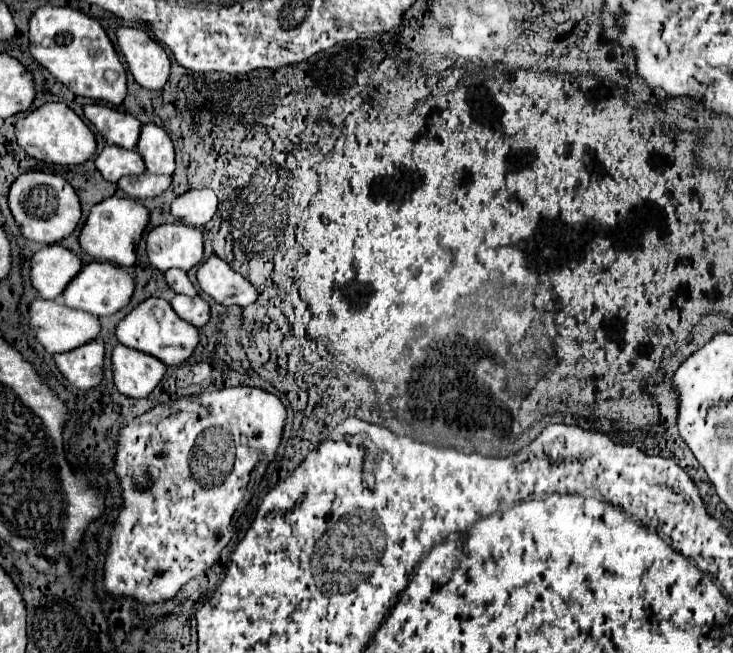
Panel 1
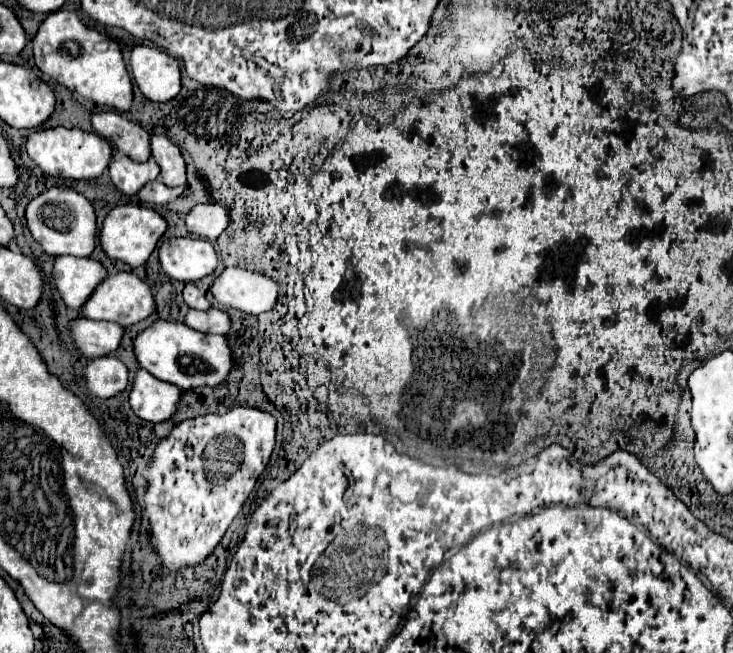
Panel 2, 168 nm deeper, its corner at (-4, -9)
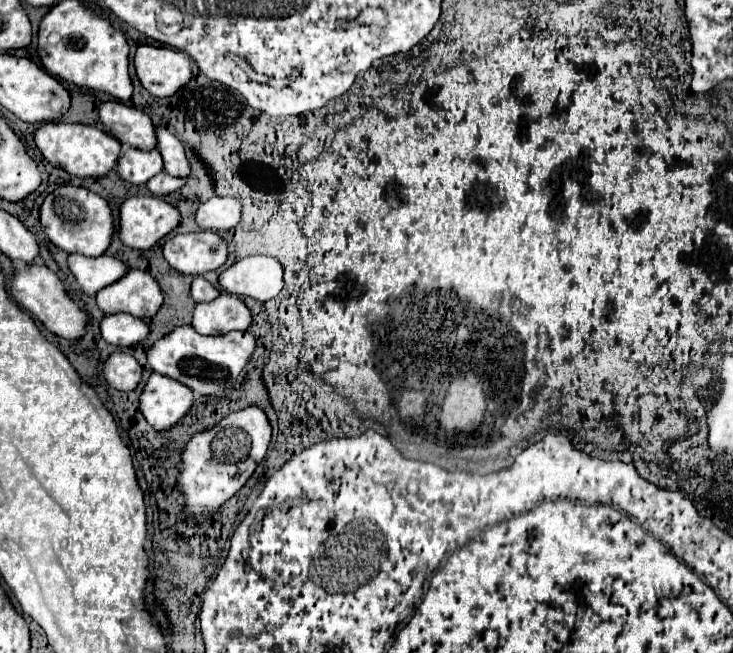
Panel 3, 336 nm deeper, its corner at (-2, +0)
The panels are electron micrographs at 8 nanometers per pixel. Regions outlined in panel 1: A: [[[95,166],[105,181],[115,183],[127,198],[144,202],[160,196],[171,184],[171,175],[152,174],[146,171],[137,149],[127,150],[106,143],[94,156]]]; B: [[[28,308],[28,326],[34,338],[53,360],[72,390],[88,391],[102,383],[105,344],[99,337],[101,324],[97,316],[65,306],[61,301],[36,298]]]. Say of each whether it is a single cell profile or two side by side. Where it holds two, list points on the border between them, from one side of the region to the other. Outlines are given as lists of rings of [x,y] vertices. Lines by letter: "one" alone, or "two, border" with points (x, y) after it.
A: two, border (145, 171), (138, 174), (123, 175), (115, 183)
B: two, border (98, 337), (85, 341), (68, 351), (61, 351), (52, 355)

